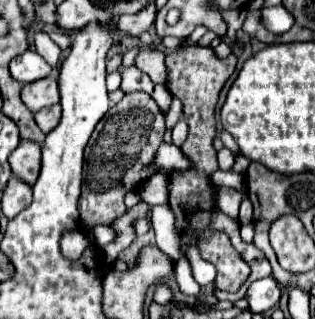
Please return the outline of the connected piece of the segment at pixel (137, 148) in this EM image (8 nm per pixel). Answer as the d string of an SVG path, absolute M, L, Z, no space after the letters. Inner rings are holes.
M146 92L124 94L124 98L106 112L98 128L94 130L96 136L92 136L84 154L86 174L78 202L78 212L84 228L110 224L114 218L126 212L124 194L136 190L144 180L148 180L150 172L144 170L144 166L152 160L156 146L160 146L164 138L164 132L164 114L158 110L154 98Z

